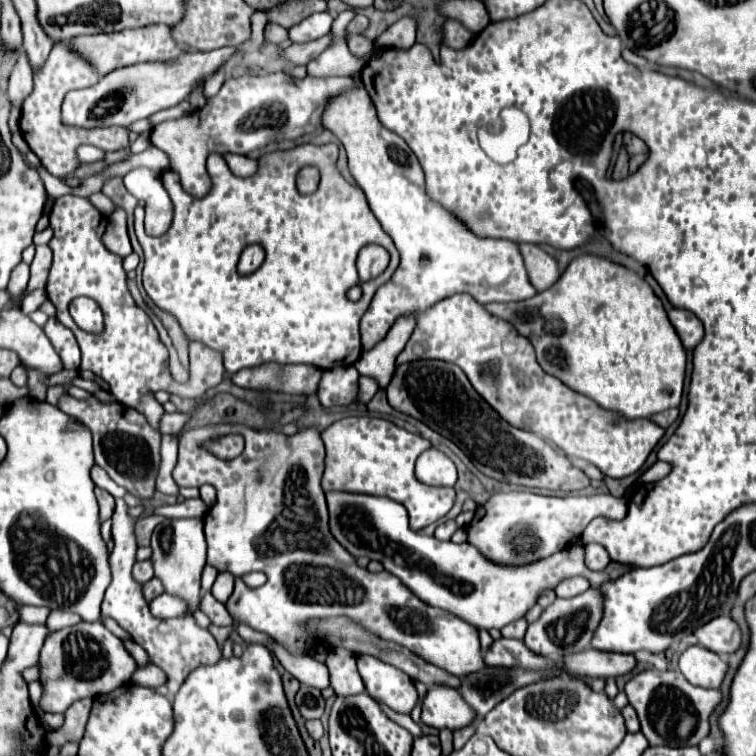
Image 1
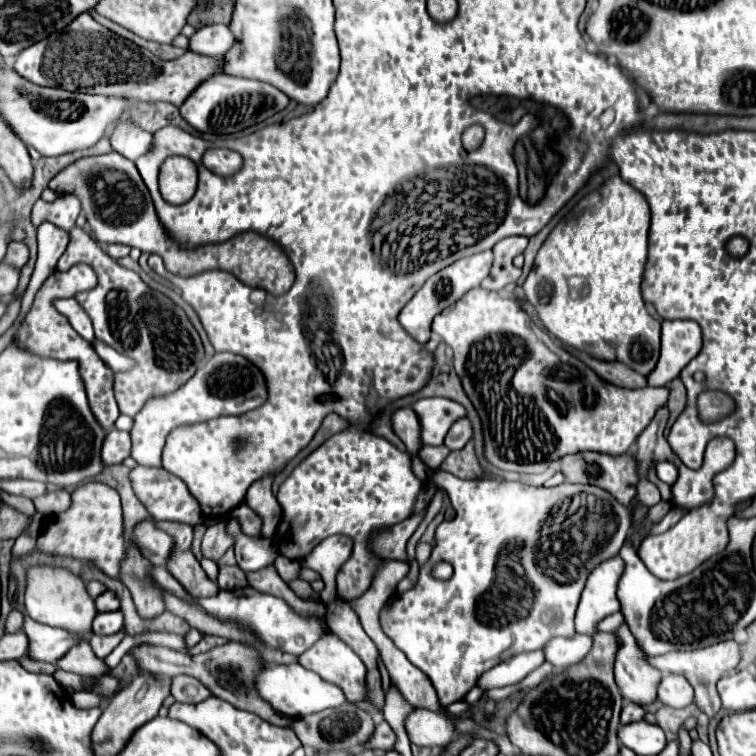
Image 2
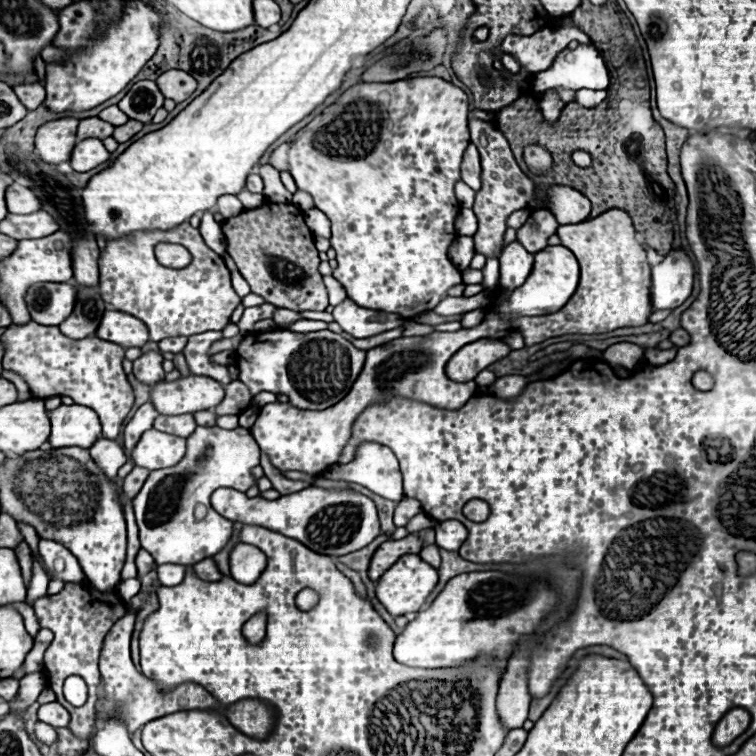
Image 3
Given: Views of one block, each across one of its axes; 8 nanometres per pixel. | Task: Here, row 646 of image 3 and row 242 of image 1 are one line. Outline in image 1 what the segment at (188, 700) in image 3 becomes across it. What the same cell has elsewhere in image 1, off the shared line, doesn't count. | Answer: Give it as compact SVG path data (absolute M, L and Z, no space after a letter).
M116 208L108 216L108 224L106 224L106 232L102 236L102 242L112 254L118 254L122 258L132 252L130 238L126 232L126 212L122 208Z

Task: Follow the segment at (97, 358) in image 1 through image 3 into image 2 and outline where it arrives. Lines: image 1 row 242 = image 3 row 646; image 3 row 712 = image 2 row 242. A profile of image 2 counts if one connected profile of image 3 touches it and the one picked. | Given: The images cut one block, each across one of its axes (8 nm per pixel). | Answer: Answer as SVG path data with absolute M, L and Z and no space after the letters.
M64 194L54 202L38 200L32 208L31 221L36 228L42 222L50 222L72 234L68 250L60 256L56 266L60 272L80 262L90 264L96 272L98 284L88 292L80 292L76 300L92 318L96 338L134 360L134 368L126 372L126 378L114 378L114 396L122 414L136 416L150 396L174 392L194 376L204 362L204 346L186 312L162 292L154 292L134 270L112 260L84 230L76 226L78 214L80 200L72 194Z

